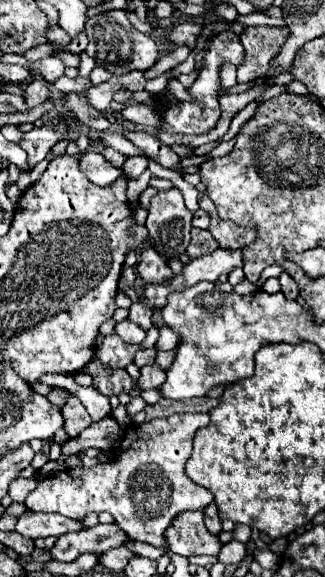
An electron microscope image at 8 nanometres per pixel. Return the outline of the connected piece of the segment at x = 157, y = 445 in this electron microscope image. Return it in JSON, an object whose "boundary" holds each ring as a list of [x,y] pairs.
{"boundary":[[[176,414],[146,422],[134,428],[140,436],[132,438],[132,434],[128,434],[120,440],[116,462],[98,464],[94,468],[78,466],[48,476],[24,504],[28,510],[58,512],[72,520],[82,520],[90,512],[110,512],[130,538],[168,550],[168,544],[164,544],[164,528],[168,528],[172,518],[182,510],[200,510],[214,502],[212,492],[192,482],[184,472],[192,456],[194,434],[208,424],[210,414]]]}

